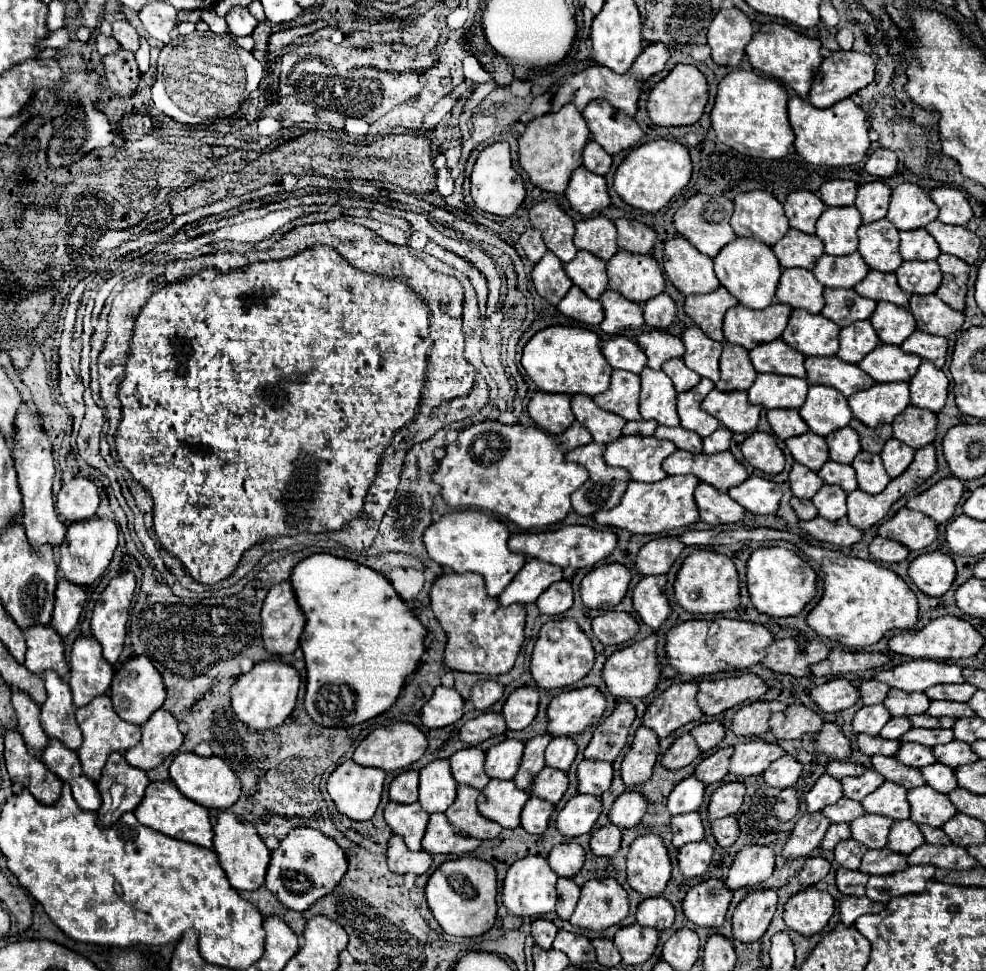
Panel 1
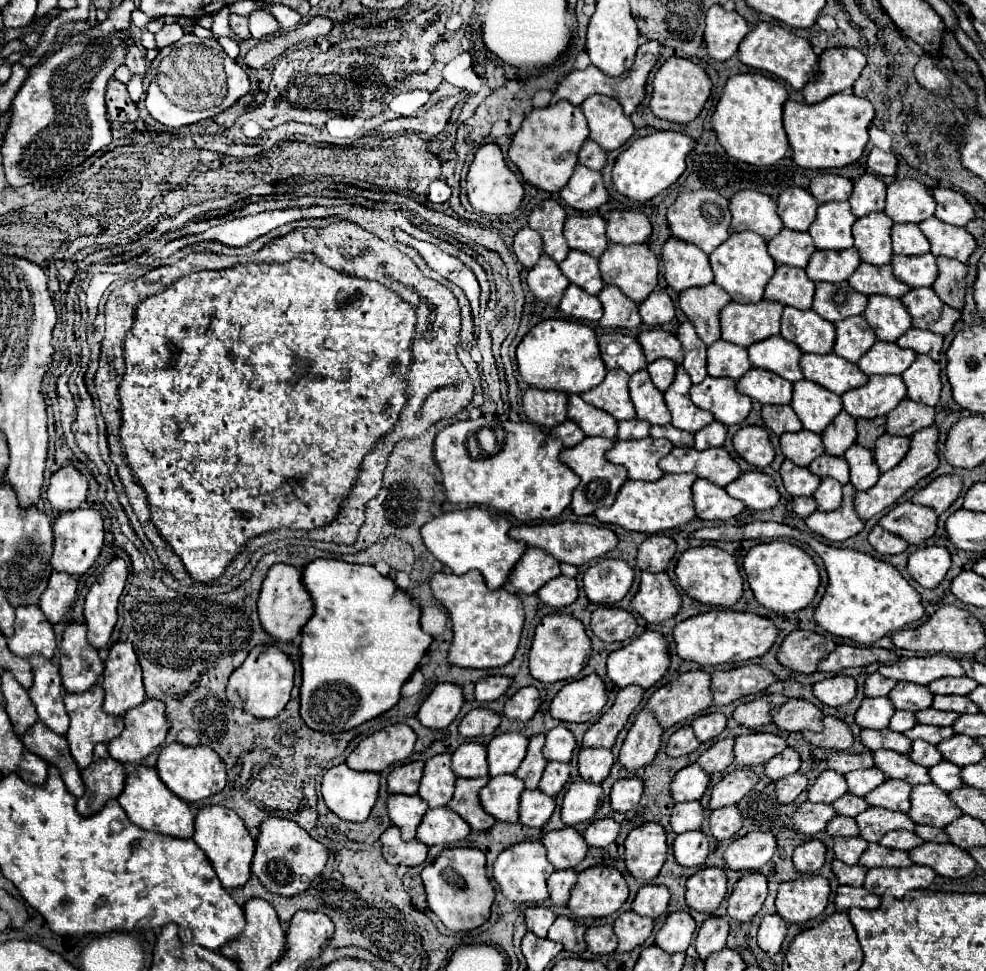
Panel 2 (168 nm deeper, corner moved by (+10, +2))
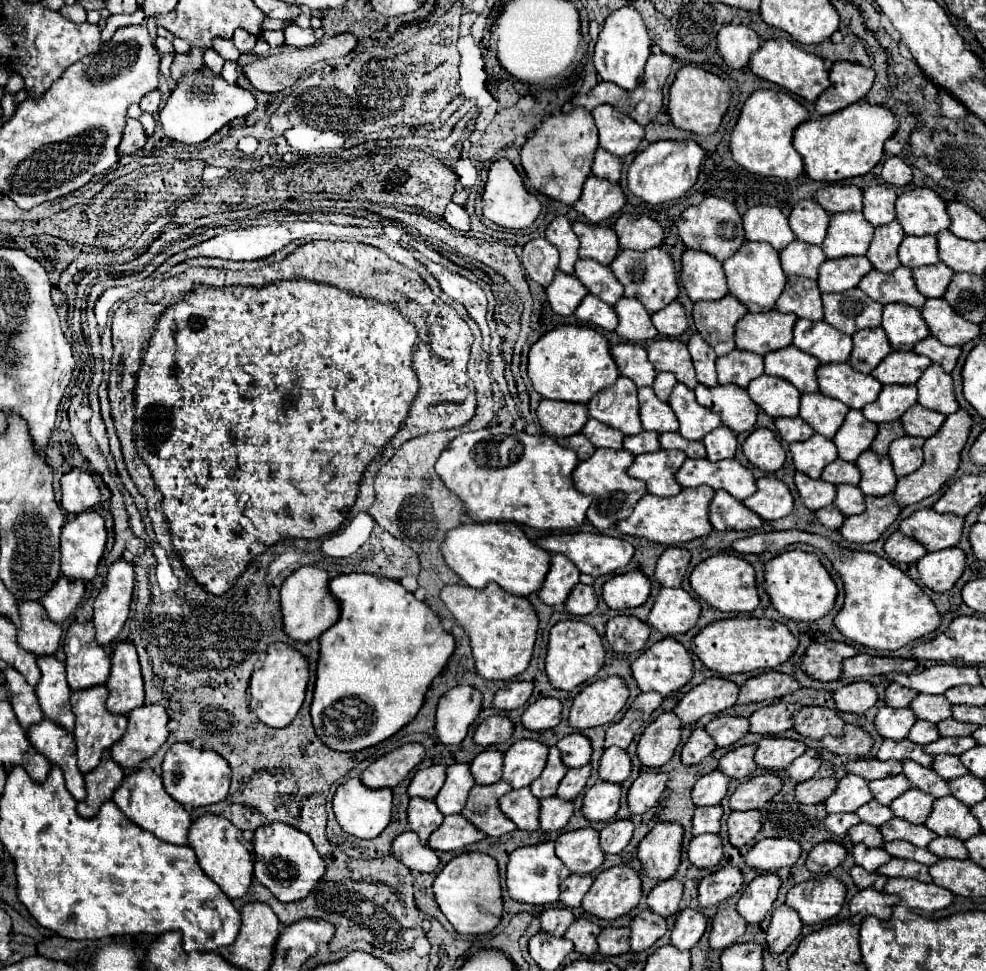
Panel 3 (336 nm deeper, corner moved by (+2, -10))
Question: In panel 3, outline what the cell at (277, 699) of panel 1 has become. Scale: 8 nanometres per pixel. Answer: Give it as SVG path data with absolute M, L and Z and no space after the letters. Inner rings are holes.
M274 642L268 646L264 664L256 668L250 678L250 708L256 712L258 720L264 722L266 726L284 728L298 714L304 702L308 680L310 680L310 670L304 654L284 642Z

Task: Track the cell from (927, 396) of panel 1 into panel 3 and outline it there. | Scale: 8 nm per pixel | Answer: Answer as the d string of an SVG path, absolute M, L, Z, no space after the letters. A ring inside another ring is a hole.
M932 364L920 376L916 386L918 386L918 402L922 406L928 406L930 410L936 410L948 416L960 408L954 398L952 376L946 374L938 364Z

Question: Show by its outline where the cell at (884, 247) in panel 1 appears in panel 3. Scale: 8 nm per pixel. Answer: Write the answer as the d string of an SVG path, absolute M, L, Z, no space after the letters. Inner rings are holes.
M894 220L890 224L878 226L872 238L872 244L868 248L868 260L872 262L872 266L880 272L892 272L900 266L898 260L898 246L904 238L904 230L902 226Z

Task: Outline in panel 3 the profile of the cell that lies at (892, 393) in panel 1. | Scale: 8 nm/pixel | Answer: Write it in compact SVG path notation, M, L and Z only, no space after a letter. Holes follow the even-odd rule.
M884 386L882 392L878 394L876 402L868 404L862 408L862 414L876 424L882 422L894 422L898 420L910 406L914 406L918 400L916 386Z

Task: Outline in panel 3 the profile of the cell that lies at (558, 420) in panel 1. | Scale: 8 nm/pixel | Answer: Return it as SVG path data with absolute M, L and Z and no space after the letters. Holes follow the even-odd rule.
M542 400L536 414L542 430L552 436L574 436L590 418L586 404L556 400Z

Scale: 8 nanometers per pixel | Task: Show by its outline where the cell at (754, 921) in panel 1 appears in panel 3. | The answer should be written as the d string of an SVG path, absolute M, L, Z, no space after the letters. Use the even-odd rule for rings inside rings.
M760 874L744 890L738 900L738 912L748 924L758 924L772 910L780 888L778 874Z

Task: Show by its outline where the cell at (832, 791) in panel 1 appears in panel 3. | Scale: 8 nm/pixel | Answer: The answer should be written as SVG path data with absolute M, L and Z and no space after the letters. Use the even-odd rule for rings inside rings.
M844 776L836 788L836 792L824 802L828 814L834 812L854 812L860 806L868 804L872 800L872 792L868 788L868 780L860 776Z

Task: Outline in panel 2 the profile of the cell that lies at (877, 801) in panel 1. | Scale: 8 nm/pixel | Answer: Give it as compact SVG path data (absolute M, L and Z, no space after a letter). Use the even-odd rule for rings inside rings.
M886 780L872 792L864 796L864 800L870 806L880 806L896 812L908 812L910 810L910 790L912 786L904 780Z

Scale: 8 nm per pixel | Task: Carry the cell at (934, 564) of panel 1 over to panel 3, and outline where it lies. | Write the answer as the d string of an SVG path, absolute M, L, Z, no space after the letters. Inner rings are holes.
M958 546L940 552L928 552L924 558L916 562L920 580L934 592L950 590L962 576L964 566L966 566L966 554Z

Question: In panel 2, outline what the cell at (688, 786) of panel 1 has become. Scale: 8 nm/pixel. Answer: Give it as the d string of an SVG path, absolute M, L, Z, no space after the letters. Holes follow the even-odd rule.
M690 764L688 768L682 768L670 786L670 794L674 802L692 802L692 800L700 800L700 796L704 794L706 786L708 786L710 776L698 766L698 764Z

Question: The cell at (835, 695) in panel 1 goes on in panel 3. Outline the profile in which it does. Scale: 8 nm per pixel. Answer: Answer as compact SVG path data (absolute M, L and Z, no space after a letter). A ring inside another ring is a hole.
M862 680L862 682L854 682L854 684L838 688L834 692L834 700L836 700L836 708L840 712L864 714L868 708L872 708L876 704L878 692L876 692L876 686Z

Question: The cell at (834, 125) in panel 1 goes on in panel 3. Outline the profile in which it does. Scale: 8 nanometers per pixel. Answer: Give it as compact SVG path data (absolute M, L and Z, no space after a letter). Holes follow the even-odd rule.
M866 100L850 104L848 108L834 112L830 116L824 116L820 120L808 120L802 122L796 132L794 132L794 148L802 154L804 158L804 168L806 174L812 180L820 180L820 182L838 182L838 180L846 180L846 178L854 178L854 176L864 176L868 174L884 156L884 144L888 138L892 138L892 134L898 130L898 122L896 116L886 108L886 106L874 106Z

